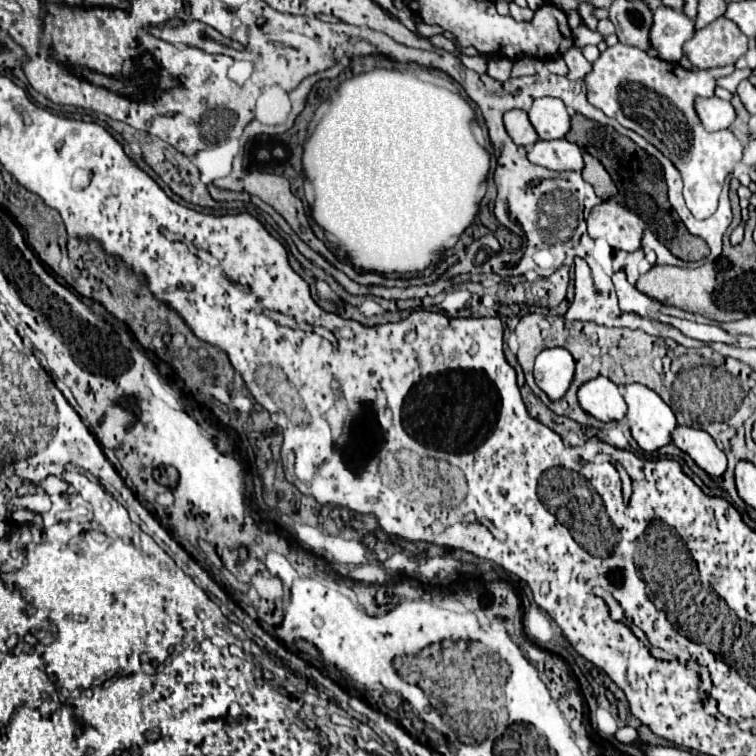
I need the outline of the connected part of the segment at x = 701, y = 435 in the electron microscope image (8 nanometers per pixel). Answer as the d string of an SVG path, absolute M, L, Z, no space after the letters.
M676 426L672 432L672 442L710 476L718 478L726 472L726 456L708 432L690 426Z

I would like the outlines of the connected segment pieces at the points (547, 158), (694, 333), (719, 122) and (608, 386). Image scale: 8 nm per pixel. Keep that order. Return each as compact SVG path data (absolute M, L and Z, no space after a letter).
M538 140L528 148L528 160L548 170L574 170L582 172L582 150L568 140Z
M660 314L656 316L660 322L666 322L666 324L672 324L676 328L680 328L686 336L690 338L696 338L696 340L702 340L702 342L724 342L724 344L734 344L736 340L724 332L720 326L712 326L712 324L696 324L696 322L688 322L688 320L678 320L678 318L672 318L672 316L666 316L666 314Z
M698 98L696 100L696 112L704 124L706 130L716 132L728 128L736 120L736 110L730 102L720 98Z
M596 376L578 388L578 404L584 412L592 414L602 422L622 420L626 414L626 402L622 400L620 388L606 376Z

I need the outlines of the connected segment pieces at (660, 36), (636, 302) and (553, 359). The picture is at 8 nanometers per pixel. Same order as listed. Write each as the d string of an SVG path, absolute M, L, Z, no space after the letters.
M658 6L658 10L654 10L654 26L650 32L650 40L658 48L658 56L678 64L682 60L682 44L696 32L694 26L696 22L684 12L676 12L668 6Z
M616 272L612 276L614 280L614 286L616 286L616 294L618 294L618 300L620 300L620 308L624 312L636 312L640 316L646 316L646 308L650 304L650 298L644 296L642 292L638 292L624 276L624 272Z
M566 348L542 350L534 362L534 378L550 400L560 400L574 378L572 354Z

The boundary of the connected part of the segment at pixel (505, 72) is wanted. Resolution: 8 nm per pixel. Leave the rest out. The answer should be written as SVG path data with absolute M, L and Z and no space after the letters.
M490 58L488 62L488 74L500 82L506 82L512 72L512 62L506 58Z

